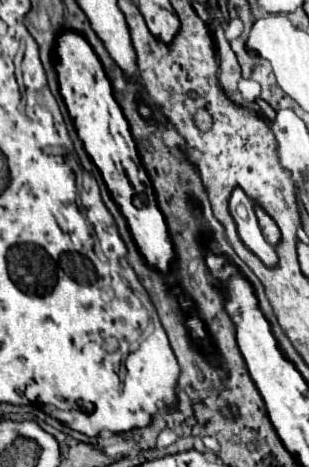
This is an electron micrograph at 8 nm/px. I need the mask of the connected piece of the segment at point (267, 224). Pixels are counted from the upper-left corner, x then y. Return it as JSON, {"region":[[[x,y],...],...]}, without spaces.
{"region":[[[254,204],[254,212],[258,218],[258,224],[262,228],[262,234],[266,238],[266,242],[270,242],[270,246],[278,246],[282,242],[282,234],[278,230],[278,224],[274,222],[274,218],[270,218],[270,214],[266,214],[266,210],[262,210],[262,206]]]}

